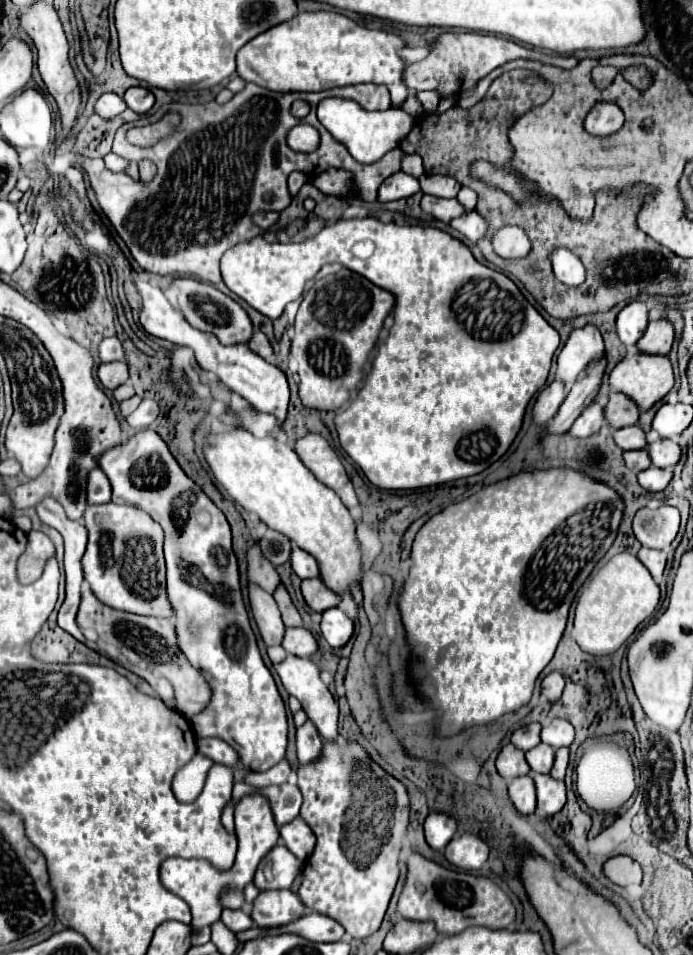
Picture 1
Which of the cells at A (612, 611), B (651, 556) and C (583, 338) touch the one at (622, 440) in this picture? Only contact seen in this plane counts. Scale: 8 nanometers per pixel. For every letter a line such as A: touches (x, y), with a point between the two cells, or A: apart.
A: apart
B: apart
C: apart

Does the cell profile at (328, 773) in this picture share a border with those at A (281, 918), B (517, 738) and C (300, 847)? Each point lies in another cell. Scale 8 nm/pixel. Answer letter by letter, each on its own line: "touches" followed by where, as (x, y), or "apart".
A: touches (301, 901)
B: apart
C: touches (312, 832)

